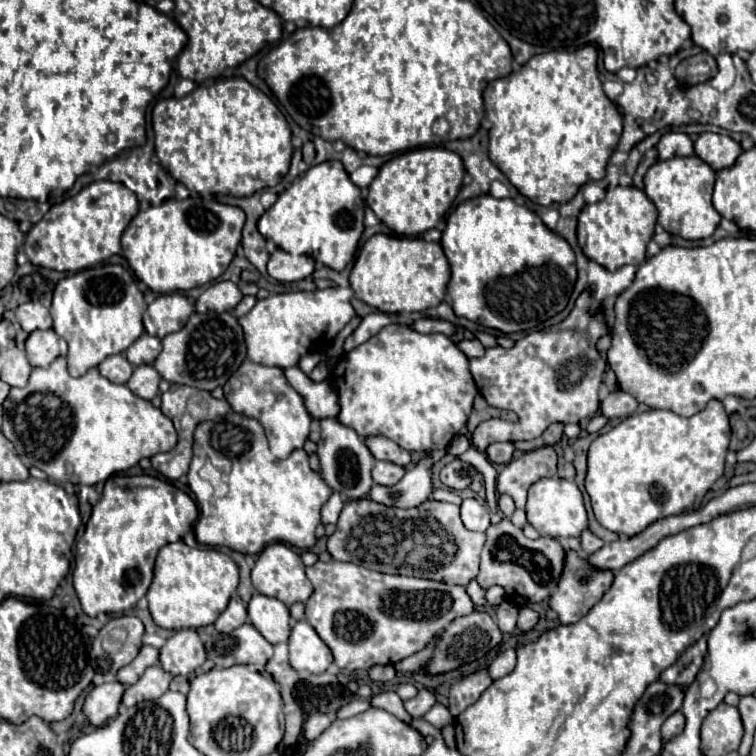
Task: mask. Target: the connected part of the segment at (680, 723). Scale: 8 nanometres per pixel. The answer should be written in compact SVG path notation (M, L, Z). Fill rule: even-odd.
M677 710L677 712L675 712L675 714L671 714L671 716L663 722L663 726L661 726L663 742L667 742L669 738L677 736L677 734L683 730L683 726L685 726L685 716L681 714L681 710Z

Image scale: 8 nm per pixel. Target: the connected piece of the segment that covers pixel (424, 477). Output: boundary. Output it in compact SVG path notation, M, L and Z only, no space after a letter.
M417 464L415 468L407 470L403 480L391 488L383 488L375 484L369 492L369 498L385 504L385 506L399 506L399 508L411 508L415 504L421 504L431 494L431 472L425 464Z

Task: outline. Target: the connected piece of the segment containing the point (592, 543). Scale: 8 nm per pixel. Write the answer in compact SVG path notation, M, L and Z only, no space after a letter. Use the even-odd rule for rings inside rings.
M585 530L585 532L581 534L581 546L583 546L583 550L585 550L587 554L593 554L595 550L599 550L599 548L603 546L603 540L601 540L599 536L595 536L593 532Z

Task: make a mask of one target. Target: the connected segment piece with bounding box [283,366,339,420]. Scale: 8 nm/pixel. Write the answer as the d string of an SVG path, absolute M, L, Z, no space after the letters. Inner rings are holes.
M297 366L285 368L285 378L289 384L305 398L305 406L313 418L319 416L335 416L339 412L339 404L335 400L335 390L329 382L313 382L307 374L303 374Z

